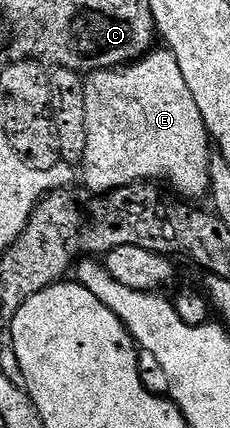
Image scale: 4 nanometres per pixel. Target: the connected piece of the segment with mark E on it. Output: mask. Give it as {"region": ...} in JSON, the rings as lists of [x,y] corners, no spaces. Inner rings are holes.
{"region":[[[153,49],[135,63],[112,67],[109,71],[91,72],[84,81],[84,96],[86,153],[82,160],[82,183],[88,190],[103,193],[131,183],[163,181],[177,196],[188,201],[200,201],[196,199],[209,194],[210,161],[214,151],[202,109],[198,109],[194,102],[194,93],[190,93],[190,85],[186,85],[186,77],[182,77],[182,69],[178,69],[172,51]]]}

